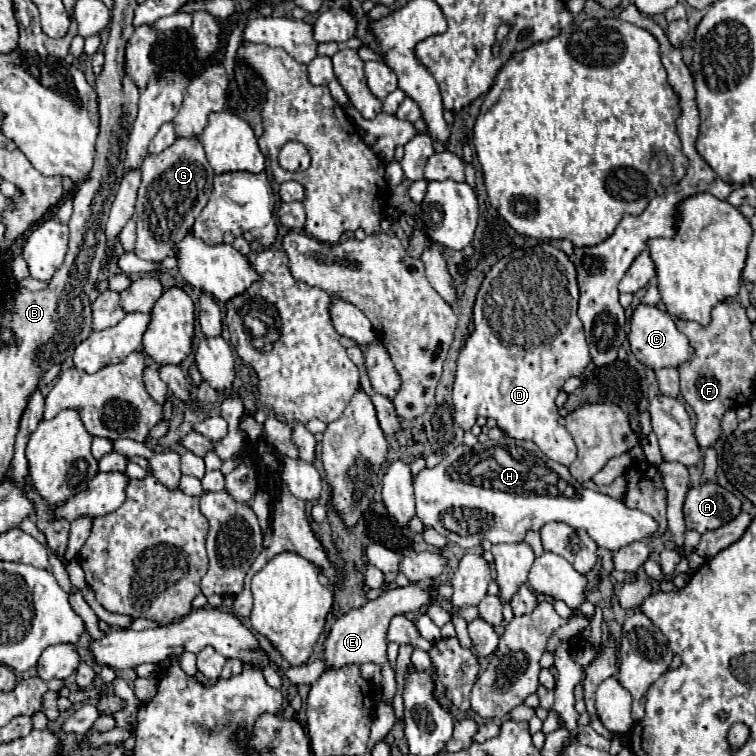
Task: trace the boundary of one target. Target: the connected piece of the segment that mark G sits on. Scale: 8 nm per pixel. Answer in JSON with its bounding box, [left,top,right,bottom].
[136,138,214,262]

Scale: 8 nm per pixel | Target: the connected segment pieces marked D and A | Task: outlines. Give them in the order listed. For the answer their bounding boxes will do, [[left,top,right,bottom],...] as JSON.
[[452,244,592,466],[684,482,740,534]]

